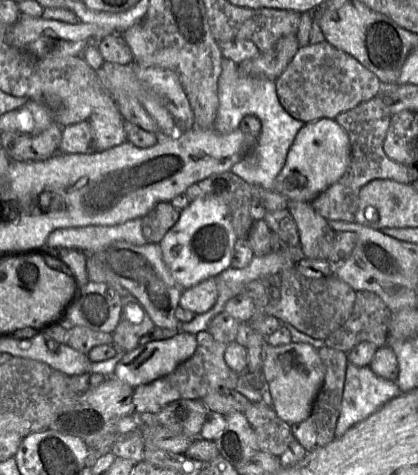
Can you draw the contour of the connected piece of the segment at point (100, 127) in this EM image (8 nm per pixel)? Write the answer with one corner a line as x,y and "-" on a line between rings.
99,108
88,122
94,133
94,151
105,151
127,142
126,123
120,112

